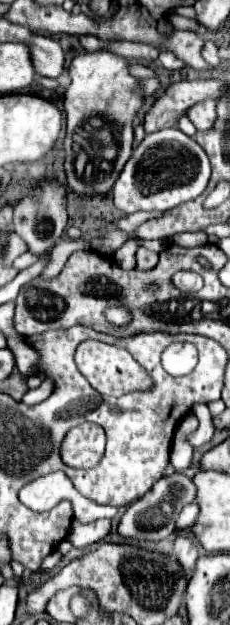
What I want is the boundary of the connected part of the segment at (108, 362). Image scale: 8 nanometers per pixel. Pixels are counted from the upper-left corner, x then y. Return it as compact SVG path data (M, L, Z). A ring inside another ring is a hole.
M84 341L84 343L80 343L78 349L76 349L74 359L76 359L76 365L78 365L80 373L102 395L120 397L127 393L134 393L134 391L146 391L146 389L150 389L150 385L154 385L145 370L124 349L106 345L102 341Z

